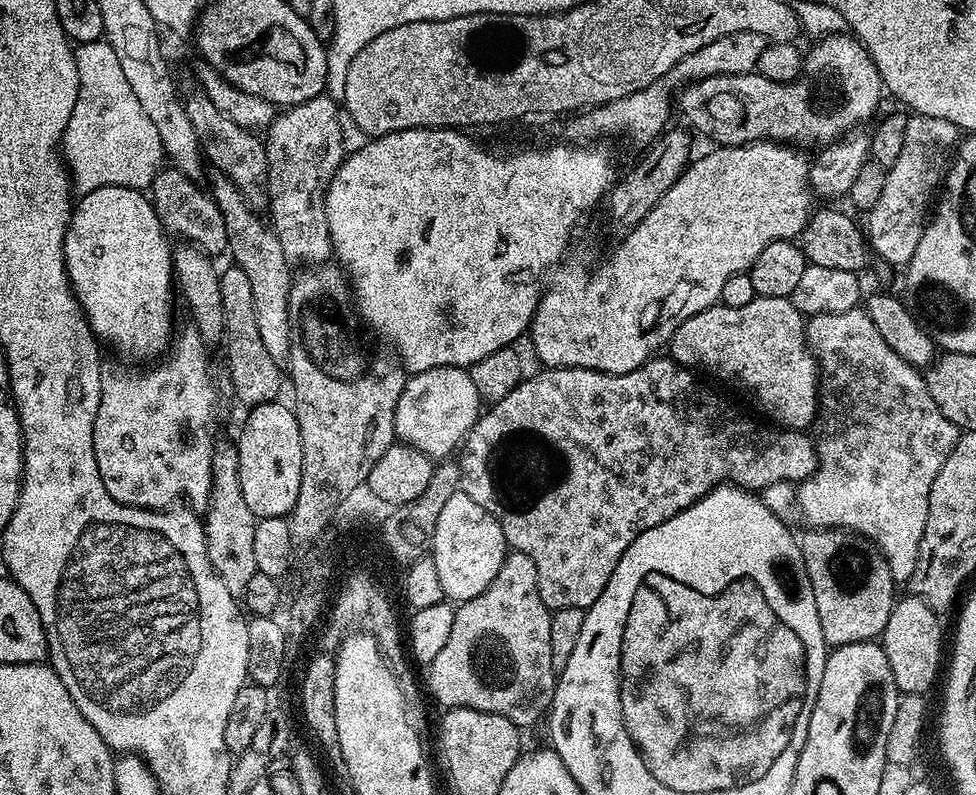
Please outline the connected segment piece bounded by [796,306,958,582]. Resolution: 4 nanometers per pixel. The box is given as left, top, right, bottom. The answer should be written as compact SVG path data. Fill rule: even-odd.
M857 306L836 315L813 315L806 324L806 347L818 361L820 369L820 387L818 389L818 407L814 421L814 445L816 448L816 471L807 480L799 481L796 488L796 503L799 515L804 515L807 527L812 530L843 530L855 534L857 537L865 536L877 544L879 555L888 562L888 568L892 571L893 581L907 582L916 569L916 559L920 549L920 540L926 530L926 514L930 502L930 486L934 486L934 478L938 478L938 470L950 458L958 439L958 429L951 424L942 414L942 410L930 398L928 381L917 369L907 364L890 346L886 346L886 338L878 334L878 326L869 318L863 307Z

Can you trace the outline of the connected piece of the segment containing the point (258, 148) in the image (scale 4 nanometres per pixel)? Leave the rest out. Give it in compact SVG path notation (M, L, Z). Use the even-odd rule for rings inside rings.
M195 94L183 101L186 114L189 115L190 122L200 138L200 147L207 163L216 167L215 171L219 175L230 178L234 186L246 198L246 202L251 208L257 210L267 209L268 206L268 149L265 141L260 140L255 131L238 126L222 110L214 107L214 102L202 94Z

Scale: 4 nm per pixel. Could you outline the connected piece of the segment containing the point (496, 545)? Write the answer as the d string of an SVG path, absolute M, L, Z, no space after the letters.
M457 490L438 514L430 555L434 566L438 566L445 597L452 602L463 602L488 589L504 561L506 541L499 522L465 492Z

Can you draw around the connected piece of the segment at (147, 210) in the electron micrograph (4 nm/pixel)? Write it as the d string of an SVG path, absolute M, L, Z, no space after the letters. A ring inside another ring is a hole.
M102 186L93 192L83 193L75 201L72 210L72 219L68 221L68 233L64 239L64 265L68 267L68 278L73 292L76 293L76 301L80 303L88 318L88 325L92 327L92 334L97 341L113 344L122 355L137 356L144 360L147 356L156 356L168 344L168 315L172 312L172 284L174 286L174 248L171 248L169 237L160 224L158 214L152 208L151 199L143 191L135 188L123 188L122 186Z

